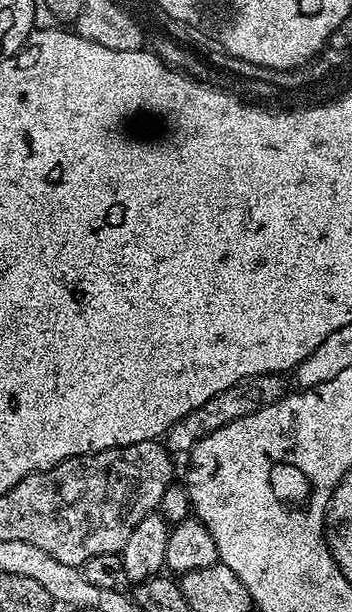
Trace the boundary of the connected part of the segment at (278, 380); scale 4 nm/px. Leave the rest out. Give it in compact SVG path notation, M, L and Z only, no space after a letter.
M280 372L259 374L234 383L228 389L223 389L214 397L205 401L203 407L198 407L185 417L178 419L170 427L165 436L165 445L172 454L188 454L204 434L215 432L223 428L229 421L239 420L241 417L255 413L258 408L268 407L276 399L282 398L288 392L289 387L285 385L286 376Z

